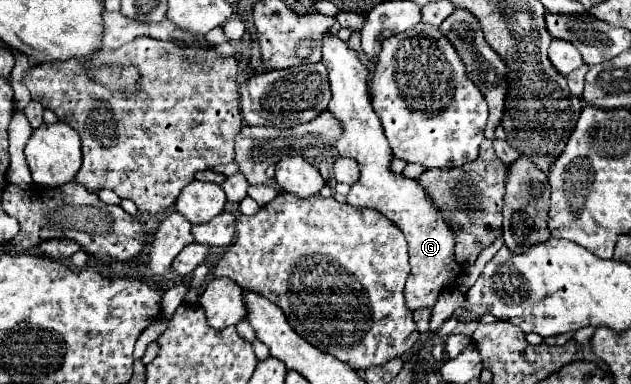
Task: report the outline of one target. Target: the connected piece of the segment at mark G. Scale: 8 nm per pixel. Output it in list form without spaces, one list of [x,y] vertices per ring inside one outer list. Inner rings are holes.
[[[327,33],[323,37],[323,65],[329,71],[331,83],[331,101],[327,111],[341,125],[343,135],[337,139],[335,149],[341,157],[351,157],[359,163],[361,177],[351,187],[347,199],[355,207],[371,207],[385,215],[393,225],[399,225],[407,243],[409,243],[409,261],[411,277],[405,285],[405,307],[413,313],[417,309],[431,309],[437,303],[441,291],[449,291],[457,285],[463,267],[455,263],[455,233],[451,225],[443,219],[437,205],[429,199],[419,181],[405,175],[395,175],[391,171],[393,153],[379,125],[379,117],[373,111],[369,93],[367,93],[367,69],[357,59],[357,53],[347,47],[347,41]],[[455,263],[455,265],[453,265]]]

